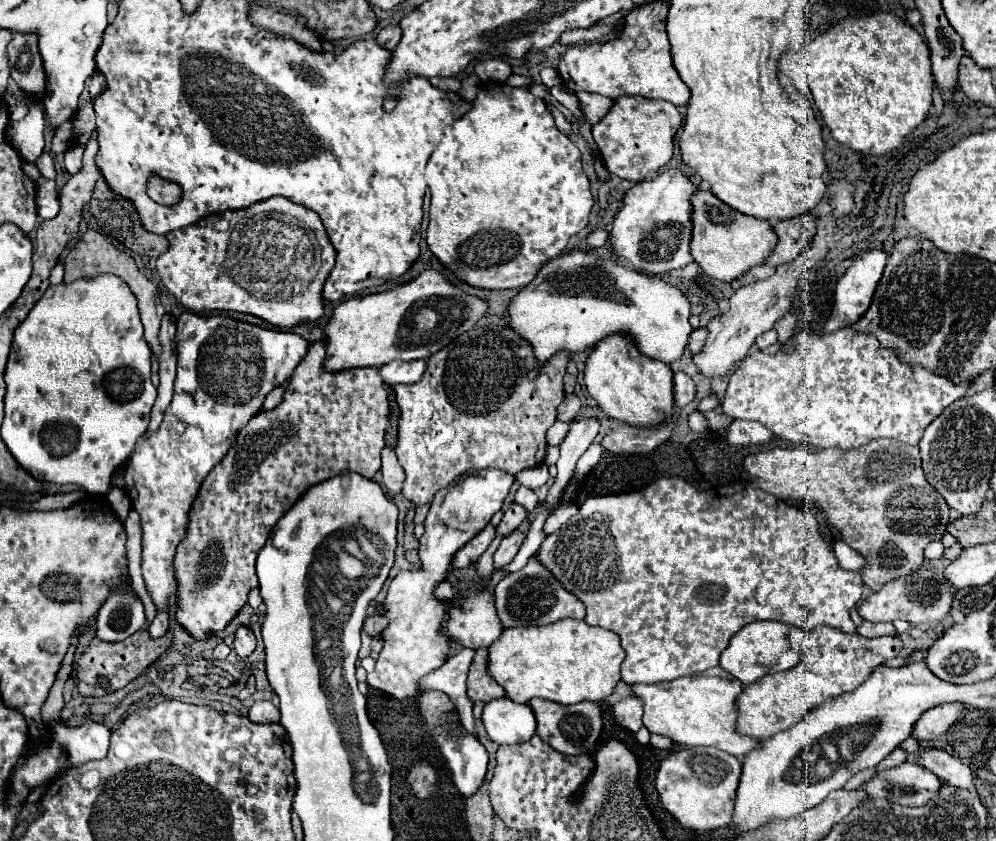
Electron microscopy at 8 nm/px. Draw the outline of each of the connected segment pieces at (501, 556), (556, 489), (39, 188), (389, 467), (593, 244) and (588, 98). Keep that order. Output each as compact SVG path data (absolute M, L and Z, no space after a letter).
M512 531L508 537L502 539L500 547L498 547L496 553L494 553L494 569L496 569L496 571L498 571L498 569L504 569L504 567L516 557L522 541L524 541L524 535L522 535L520 531Z
M580 419L570 423L570 431L560 443L560 459L556 463L558 475L544 499L544 505L550 507L550 515L560 507L562 503L562 493L566 485L570 483L578 459L584 455L584 451L590 447L590 443L596 439L600 429L600 423L596 419Z
M40 177L36 181L36 207L42 219L54 219L58 215L58 191L54 179Z
M390 447L382 449L382 483L388 489L390 495L400 493L402 483L404 483L404 469L400 467L396 453Z
M596 229L588 235L586 243L588 243L588 249L598 249L598 247L604 247L608 241L608 231L606 229Z
M576 93L578 97L578 103L580 103L580 109L584 111L584 117L588 119L590 125L594 125L602 115L606 115L606 111L610 109L612 105L612 99L608 97L602 97L598 93Z

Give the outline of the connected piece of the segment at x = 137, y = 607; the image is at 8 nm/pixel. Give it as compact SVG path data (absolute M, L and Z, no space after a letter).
M112 589L98 611L96 637L102 641L122 641L140 629L146 629L144 603L136 593Z

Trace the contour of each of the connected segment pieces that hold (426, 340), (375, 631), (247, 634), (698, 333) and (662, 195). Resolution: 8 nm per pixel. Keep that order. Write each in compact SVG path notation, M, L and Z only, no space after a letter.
M426 269L416 279L394 289L354 297L334 309L326 325L328 357L326 371L352 367L382 367L386 361L428 359L458 335L470 331L488 311L482 297L464 293L440 271Z
M374 615L374 617L366 619L366 623L364 623L364 631L370 637L380 637L380 633L382 633L384 627L386 627L386 619L382 615Z
M238 627L236 635L234 635L234 651L240 655L240 657L246 657L254 651L256 647L256 639L254 639L254 633L248 629L248 627Z
M700 327L700 329L694 329L692 331L692 335L690 335L690 343L688 343L688 349L696 355L702 347L704 347L704 343L706 343L706 339L708 339L708 329L704 329L704 327Z
M666 169L654 179L636 183L624 193L622 207L614 215L610 251L644 275L662 275L670 269L686 267L692 261L692 197L698 189L682 169Z

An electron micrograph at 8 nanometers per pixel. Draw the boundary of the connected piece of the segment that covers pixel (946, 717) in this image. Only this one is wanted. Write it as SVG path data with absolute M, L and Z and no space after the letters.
M944 703L944 705L932 707L914 725L914 737L920 741L936 739L938 735L946 733L960 719L964 709L966 709L964 703Z

